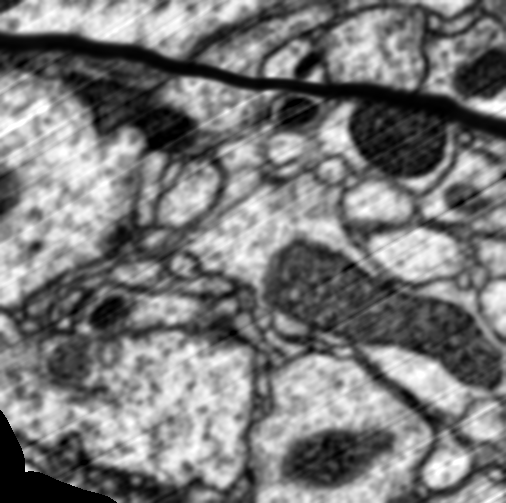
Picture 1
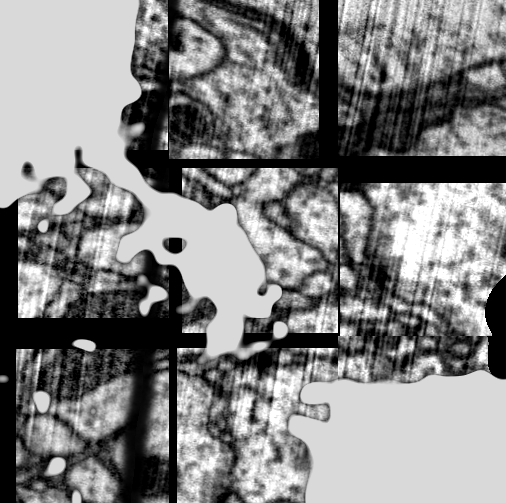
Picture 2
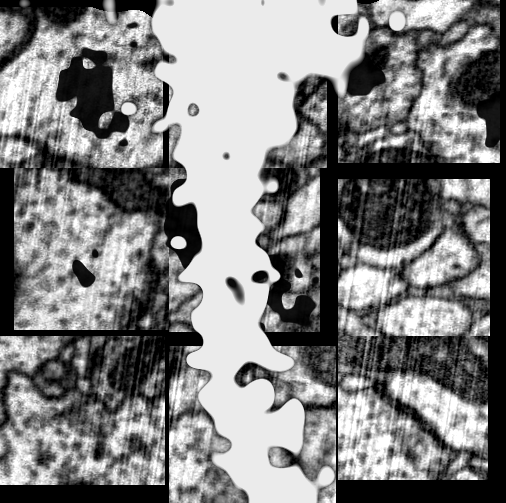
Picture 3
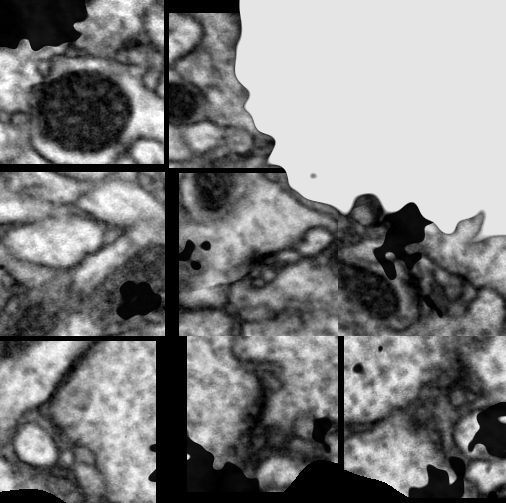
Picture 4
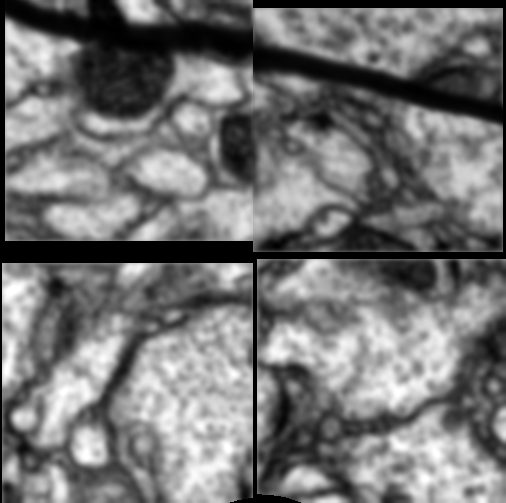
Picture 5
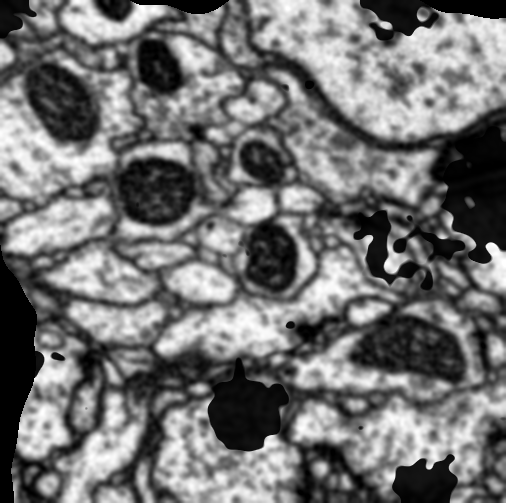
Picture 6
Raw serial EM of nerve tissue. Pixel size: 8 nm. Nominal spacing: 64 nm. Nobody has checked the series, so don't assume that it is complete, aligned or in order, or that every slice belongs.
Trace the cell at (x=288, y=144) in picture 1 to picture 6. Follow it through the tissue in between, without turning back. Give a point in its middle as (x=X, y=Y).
(x=296, y=199)

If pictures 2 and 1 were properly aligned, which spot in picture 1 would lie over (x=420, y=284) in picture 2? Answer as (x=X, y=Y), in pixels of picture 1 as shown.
(x=78, y=246)

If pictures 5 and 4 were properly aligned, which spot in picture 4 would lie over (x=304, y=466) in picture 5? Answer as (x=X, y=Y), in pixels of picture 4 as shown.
(x=277, y=462)

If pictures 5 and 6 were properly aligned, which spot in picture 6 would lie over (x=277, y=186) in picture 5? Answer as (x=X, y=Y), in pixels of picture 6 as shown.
(x=315, y=278)

